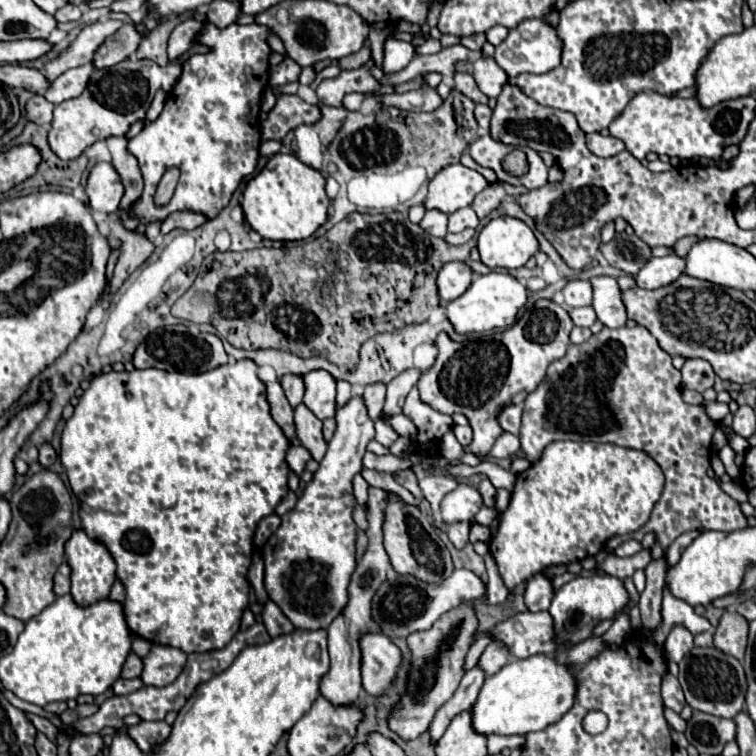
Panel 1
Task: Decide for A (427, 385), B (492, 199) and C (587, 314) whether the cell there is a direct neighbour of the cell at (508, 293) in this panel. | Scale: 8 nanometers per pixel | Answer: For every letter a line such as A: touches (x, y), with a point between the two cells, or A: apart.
A: touches (499, 329)
B: apart
C: apart

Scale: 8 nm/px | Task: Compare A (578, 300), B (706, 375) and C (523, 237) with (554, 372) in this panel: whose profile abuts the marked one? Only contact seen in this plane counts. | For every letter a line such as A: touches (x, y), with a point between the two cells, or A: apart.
A: apart
B: touches (681, 378)
C: apart

